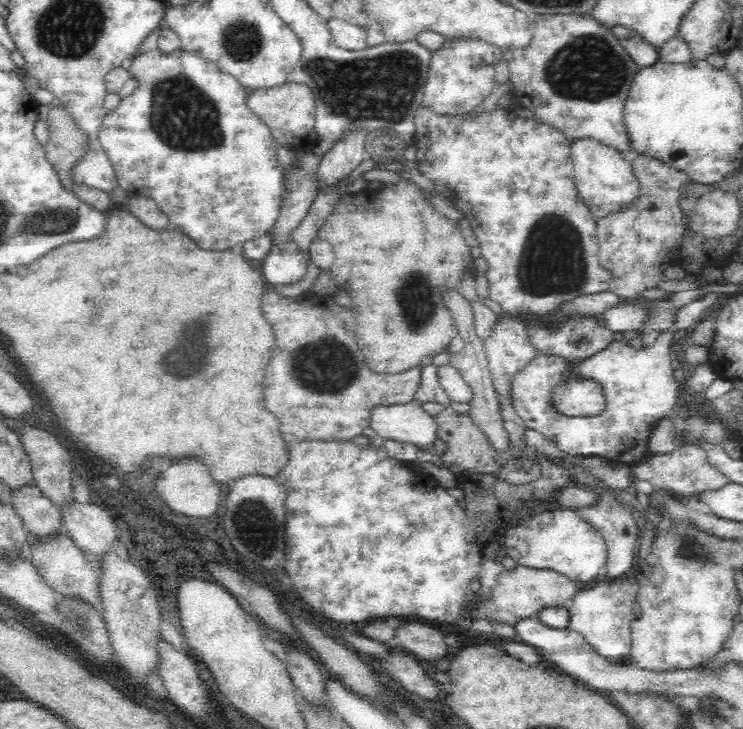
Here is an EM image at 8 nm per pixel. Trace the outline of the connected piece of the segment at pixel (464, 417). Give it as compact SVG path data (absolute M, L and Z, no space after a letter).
M452 406L440 414L436 414L436 420L440 424L440 440L448 442L448 450L446 454L442 456L442 460L448 464L448 468L454 472L454 474L462 474L462 472L468 472L472 468L476 468L474 472L476 474L496 474L498 470L498 462L496 462L496 446L492 446L492 442L488 440L488 436L474 424L474 420L468 416L468 414L462 414L462 412L456 412Z

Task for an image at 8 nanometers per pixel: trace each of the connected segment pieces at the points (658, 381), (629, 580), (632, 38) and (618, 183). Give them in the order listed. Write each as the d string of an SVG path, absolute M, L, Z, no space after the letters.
M710 292L700 300L692 300L680 312L676 314L676 324L664 332L652 346L638 350L636 346L626 340L624 332L616 332L604 352L598 352L592 360L586 360L580 366L580 372L588 378L596 378L602 382L606 390L606 410L600 416L590 418L568 418L558 414L548 398L550 388L568 374L566 362L558 356L536 356L532 358L524 368L514 372L508 378L508 388L504 388L500 400L512 408L516 416L520 416L526 430L536 430L542 434L548 442L554 442L558 450L568 452L570 456L600 456L608 460L610 464L632 464L640 462L646 456L646 440L650 436L650 430L656 426L656 422L670 414L670 410L676 404L678 398L678 386L680 382L674 378L672 370L672 358L670 358L670 346L674 340L674 334L682 328L690 328L702 318L706 318L710 312L716 312L716 306L720 304L722 294Z
M624 576L620 582L598 582L590 590L576 592L572 598L572 622L570 630L578 632L590 646L594 646L596 654L602 658L618 658L628 654L632 646L632 636L630 636L630 624L632 624L632 614L634 614L634 600L638 594L638 580L634 576Z
M614 26L612 28L616 32L616 36L620 38L620 42L624 44L626 52L636 60L636 64L640 68L650 68L656 62L660 62L660 46L648 42L640 32L626 28L626 26Z
M574 138L570 142L570 154L574 162L574 182L578 194L586 200L596 218L608 212L616 212L620 204L626 204L628 200L638 196L638 180L634 176L632 164L624 154L620 154L620 150L600 144L592 138Z

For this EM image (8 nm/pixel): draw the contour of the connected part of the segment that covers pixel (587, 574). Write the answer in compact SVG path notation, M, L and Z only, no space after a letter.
M540 510L528 512L518 518L518 526L514 524L504 532L504 550L518 564L530 568L550 568L570 582L592 582L598 578L602 566L608 564L608 544L606 538L588 522L582 520L574 510Z

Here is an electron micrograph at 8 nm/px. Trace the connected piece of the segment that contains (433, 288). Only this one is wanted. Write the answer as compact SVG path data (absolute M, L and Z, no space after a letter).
M400 182L388 186L384 192L362 190L356 198L348 198L340 204L340 214L328 218L320 228L318 238L332 244L336 260L332 264L332 276L336 284L352 296L352 310L356 312L356 338L366 366L384 376L396 376L418 368L428 354L440 354L450 346L450 340L458 334L454 318L440 300L440 292L446 286L456 286L462 268L474 268L472 248L464 242L460 228L448 218L436 214L428 202L422 200L420 188L412 182Z

